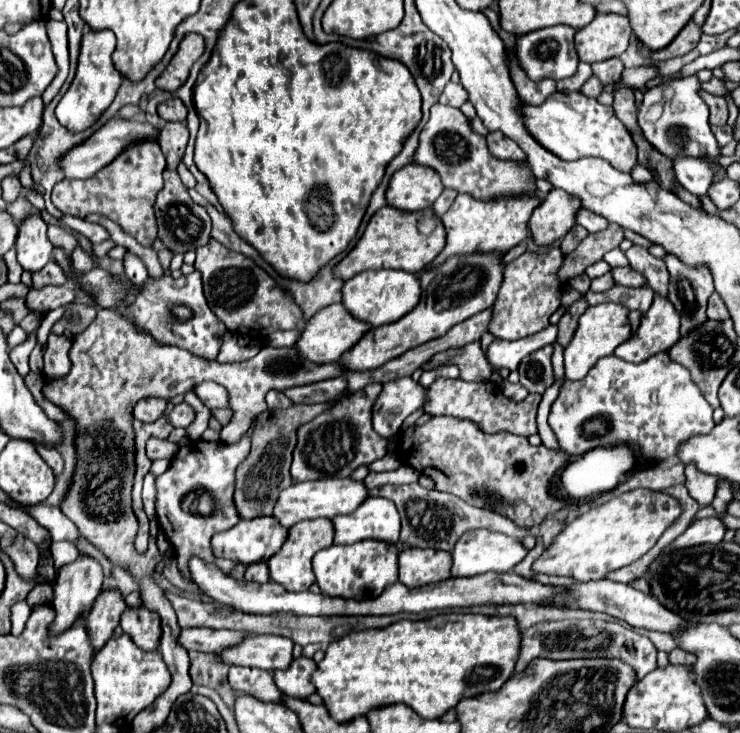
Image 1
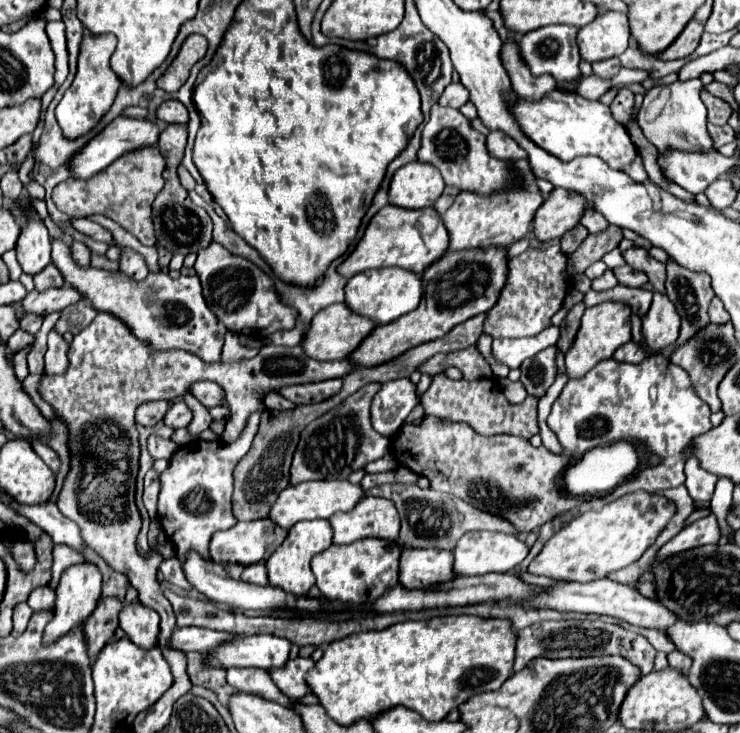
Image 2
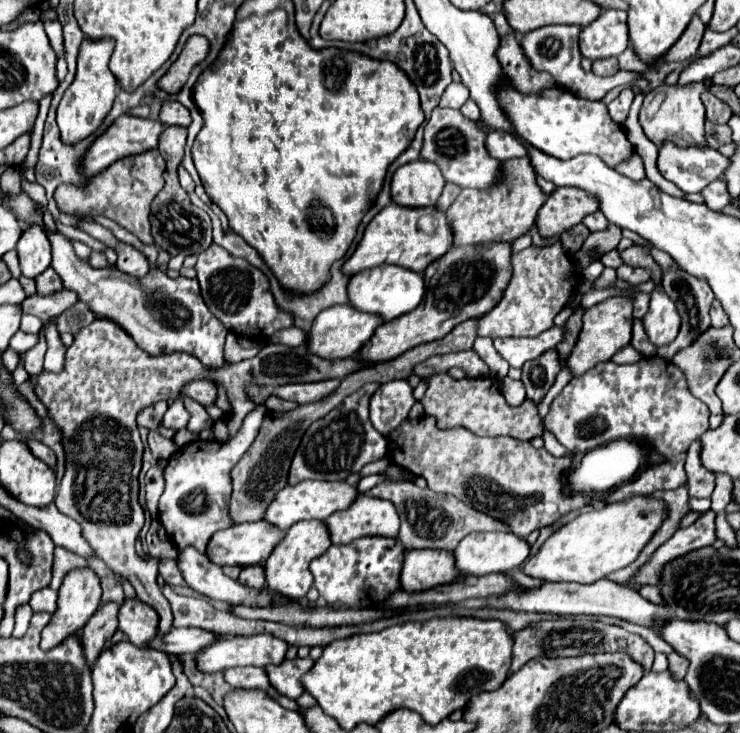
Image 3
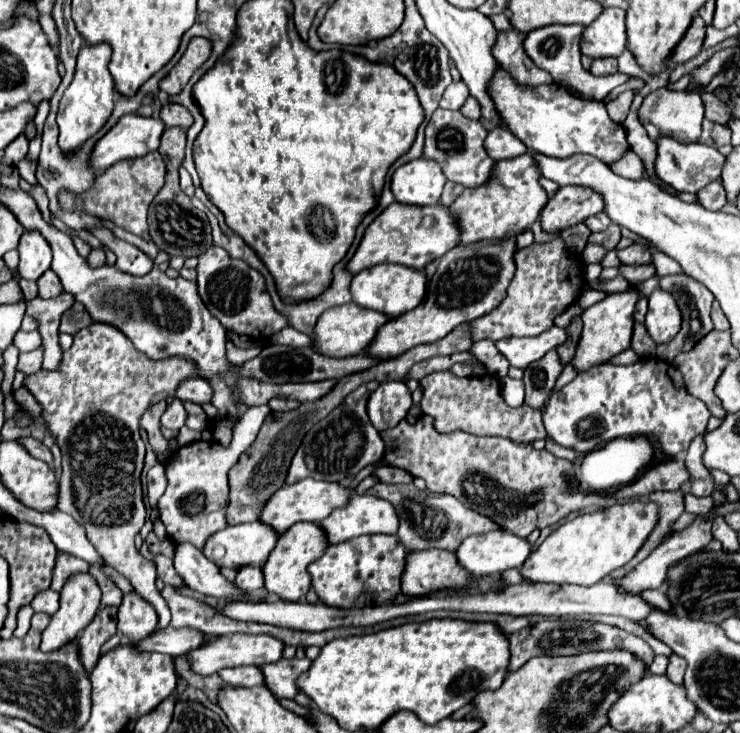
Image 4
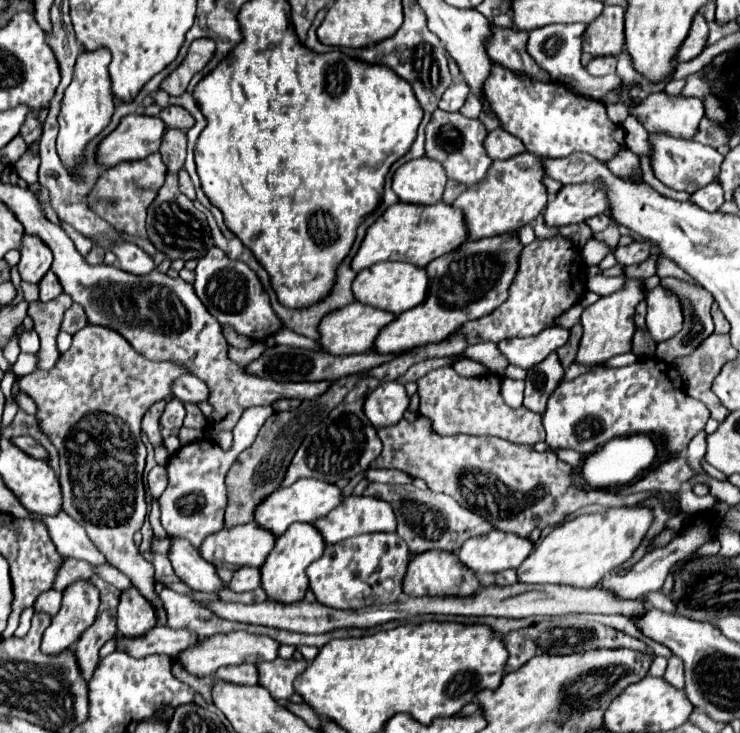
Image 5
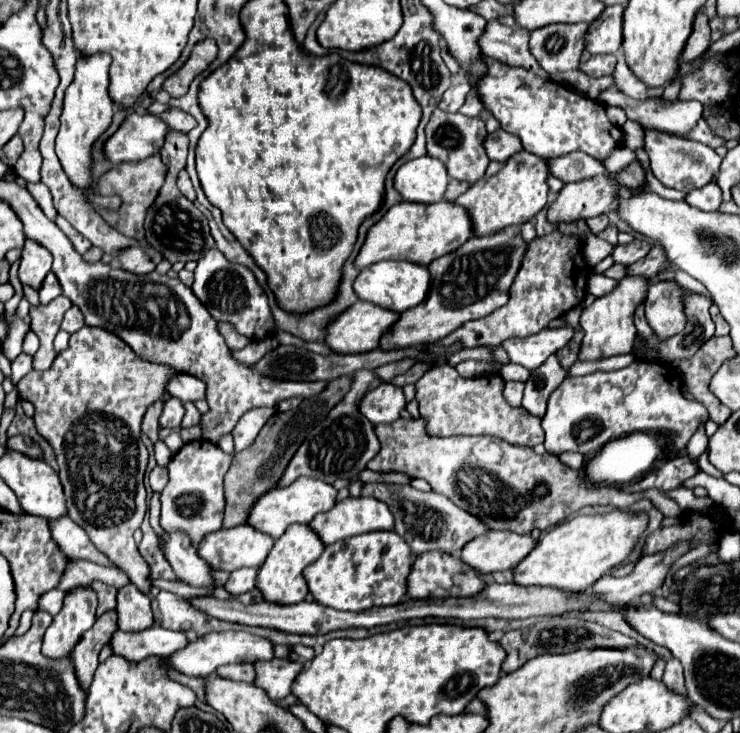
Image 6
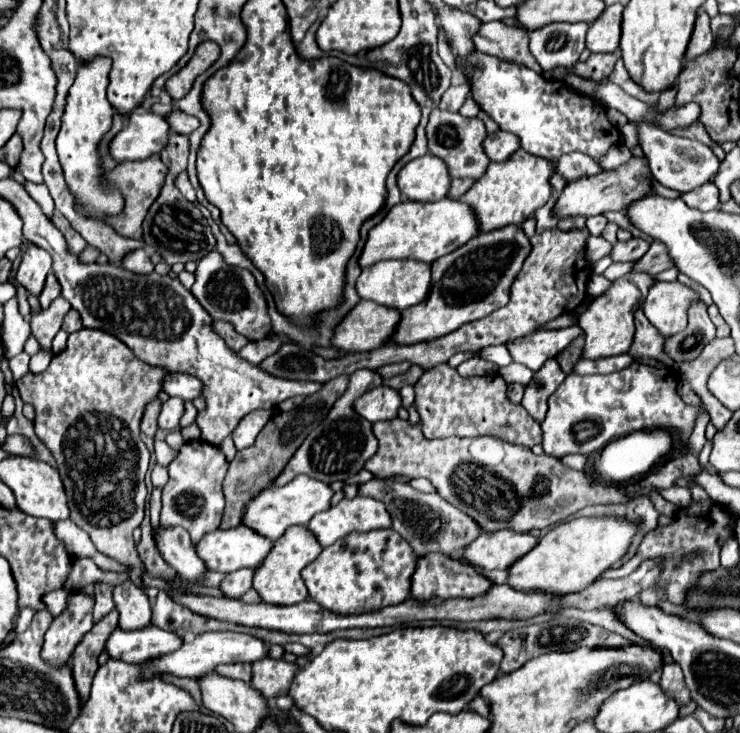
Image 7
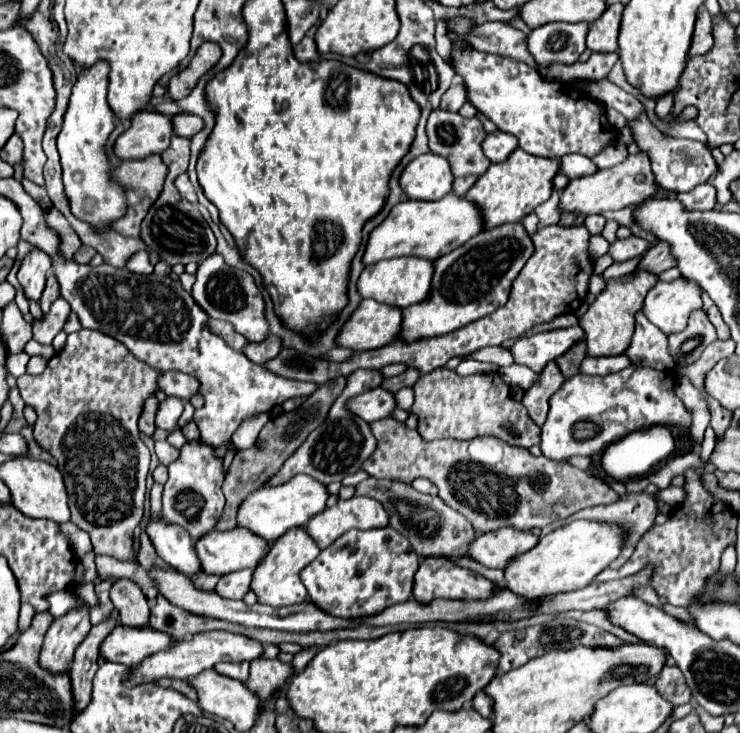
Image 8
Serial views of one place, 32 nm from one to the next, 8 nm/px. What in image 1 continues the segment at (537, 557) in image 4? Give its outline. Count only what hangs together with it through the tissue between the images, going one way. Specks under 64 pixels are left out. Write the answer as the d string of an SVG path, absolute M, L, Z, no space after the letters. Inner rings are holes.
M640 488L626 492L570 522L532 564L532 570L536 574L568 576L578 582L606 578L608 572L628 566L644 556L678 514L680 504L664 492L648 492Z

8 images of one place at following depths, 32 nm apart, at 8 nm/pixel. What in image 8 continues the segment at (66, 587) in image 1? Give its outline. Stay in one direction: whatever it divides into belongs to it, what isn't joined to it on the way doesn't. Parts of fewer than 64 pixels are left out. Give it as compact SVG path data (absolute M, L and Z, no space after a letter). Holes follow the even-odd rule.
M82 602L80 608L70 610L66 616L52 622L40 652L40 666L44 670L48 670L50 674L64 674L70 670L76 646L92 628L88 612L88 604Z

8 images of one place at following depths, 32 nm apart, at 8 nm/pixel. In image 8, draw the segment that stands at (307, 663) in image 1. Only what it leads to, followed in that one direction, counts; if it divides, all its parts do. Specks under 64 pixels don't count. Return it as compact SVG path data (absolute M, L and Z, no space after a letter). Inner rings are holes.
M256 658L250 664L250 676L246 680L248 690L252 690L260 700L270 698L278 688L282 688L292 676L292 666L282 664L280 660Z

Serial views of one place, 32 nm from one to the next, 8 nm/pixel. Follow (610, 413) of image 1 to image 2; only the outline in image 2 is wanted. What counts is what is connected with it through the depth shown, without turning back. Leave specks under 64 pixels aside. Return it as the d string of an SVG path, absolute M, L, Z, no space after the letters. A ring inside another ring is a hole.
M652 354L638 364L620 364L614 358L602 360L586 376L568 380L546 422L572 456L626 440L642 442L648 452L668 458L684 452L696 436L712 428L710 408L692 392L688 374L660 354Z

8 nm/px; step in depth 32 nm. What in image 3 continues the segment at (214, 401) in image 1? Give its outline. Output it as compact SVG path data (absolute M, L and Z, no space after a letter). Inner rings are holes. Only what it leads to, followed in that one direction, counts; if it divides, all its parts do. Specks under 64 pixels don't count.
M192 380L180 390L180 398L192 398L202 406L210 406L216 400L216 386L210 380Z

